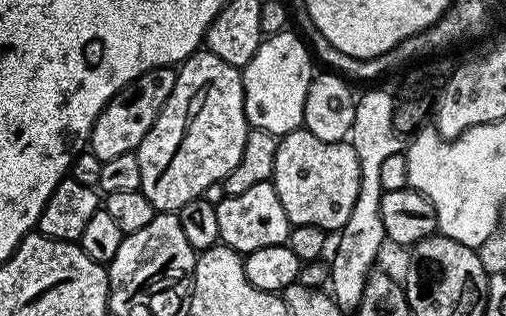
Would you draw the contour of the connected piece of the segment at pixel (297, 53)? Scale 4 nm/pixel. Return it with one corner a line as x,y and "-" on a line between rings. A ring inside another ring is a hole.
283,30
261,39
254,58
244,65
244,109
249,125
270,130
277,138
295,132
303,125
303,106
314,77
313,53
309,45
291,30

